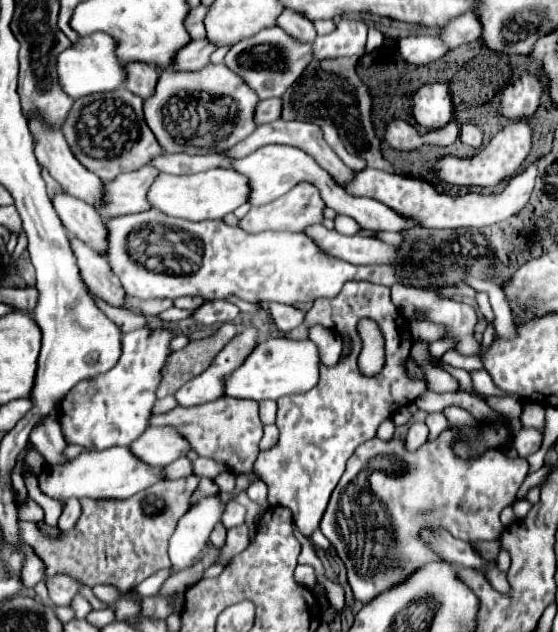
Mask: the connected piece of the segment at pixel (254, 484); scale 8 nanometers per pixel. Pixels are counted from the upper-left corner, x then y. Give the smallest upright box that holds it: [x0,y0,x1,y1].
[247,479,269,507]

